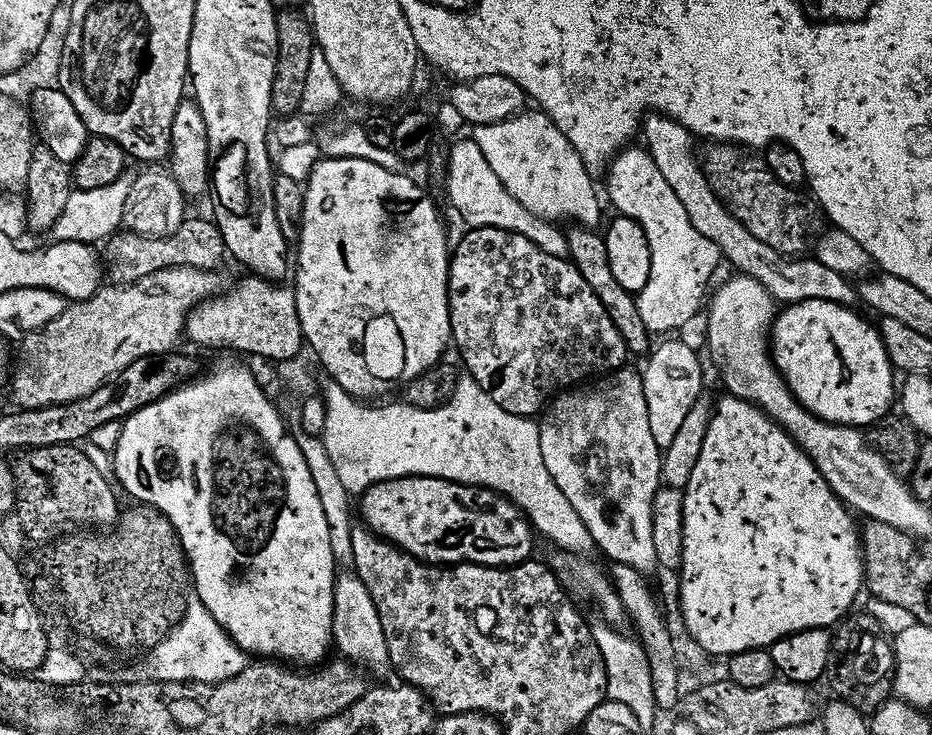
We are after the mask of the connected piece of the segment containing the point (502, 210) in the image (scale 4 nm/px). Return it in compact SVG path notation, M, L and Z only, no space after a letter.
M470 138L456 140L452 144L452 149L448 148L447 168L442 177L444 183L444 192L448 195L448 204L465 220L468 228L501 228L514 234L522 234L522 238L530 238L538 250L546 250L546 254L567 257L568 255L568 238L563 231L559 232L557 225L548 220L538 218L530 214L518 202L506 186L490 170L490 162L486 162L482 150L478 150L478 142Z

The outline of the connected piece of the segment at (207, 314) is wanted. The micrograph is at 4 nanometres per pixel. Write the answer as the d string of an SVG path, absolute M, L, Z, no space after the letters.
M260 274L246 275L229 292L201 300L187 313L183 335L204 348L233 348L273 362L293 358L306 344L295 291L284 284L271 284Z

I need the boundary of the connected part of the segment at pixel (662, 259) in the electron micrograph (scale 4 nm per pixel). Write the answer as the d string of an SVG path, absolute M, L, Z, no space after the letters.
M636 148L626 149L616 164L616 172L609 174L608 196L619 215L634 218L634 222L642 226L650 246L650 278L638 294L642 322L649 333L675 333L672 331L690 323L700 303L701 308L705 303L708 279L722 264L718 246L694 230L686 214L686 206L676 200L674 190L670 190L670 182L666 182L666 178L656 172L649 157L642 152L640 156Z

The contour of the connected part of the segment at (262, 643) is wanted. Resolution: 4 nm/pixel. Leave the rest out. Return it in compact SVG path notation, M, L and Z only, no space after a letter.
M220 364L209 376L200 374L187 383L180 384L157 401L142 406L130 413L121 426L121 437L111 453L115 479L119 487L129 492L141 505L155 508L174 526L180 545L184 547L187 563L190 565L190 580L196 583L195 595L204 603L204 608L224 627L224 631L248 654L259 654L264 658L279 658L284 662L295 662L300 666L312 666L329 655L332 638L332 606L334 604L337 553L330 546L329 527L326 526L325 511L319 502L318 490L306 466L306 459L298 450L298 443L288 430L275 403L260 389L260 384L248 373L244 364Z

